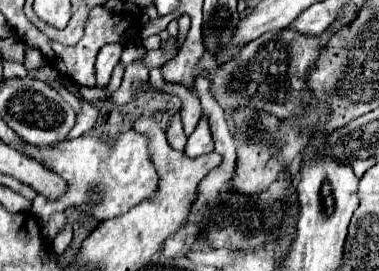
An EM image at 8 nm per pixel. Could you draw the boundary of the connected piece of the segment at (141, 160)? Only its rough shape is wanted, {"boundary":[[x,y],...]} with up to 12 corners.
{"boundary":[[81,136],[25,148],[69,186],[35,196],[45,226],[87,204],[97,220],[155,198],[149,138]]}

